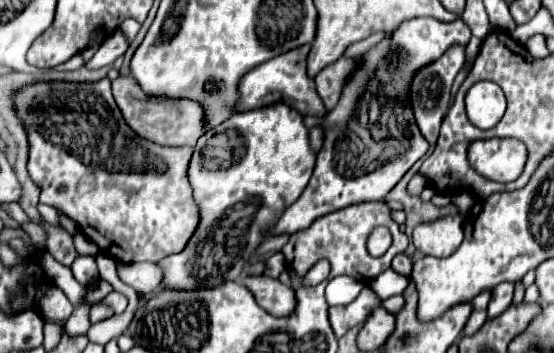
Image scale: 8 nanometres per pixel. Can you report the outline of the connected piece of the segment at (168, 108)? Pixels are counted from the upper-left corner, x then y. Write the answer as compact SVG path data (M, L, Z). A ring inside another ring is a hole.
M130 76L116 78L112 82L112 94L122 110L126 124L142 138L156 142L160 146L194 146L202 130L202 108L196 102L172 100L172 98L148 98Z

